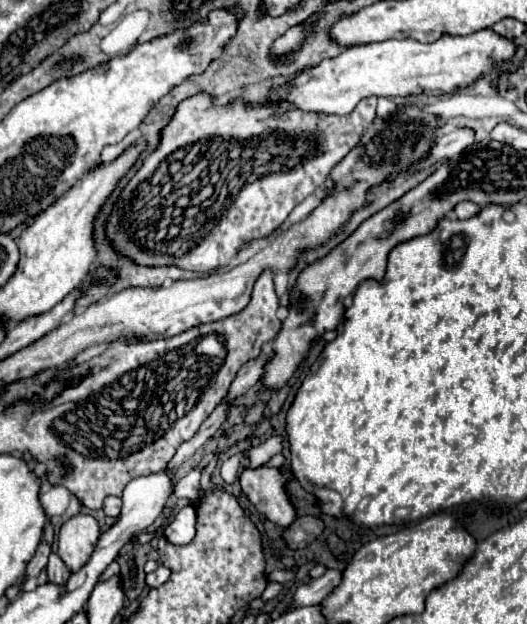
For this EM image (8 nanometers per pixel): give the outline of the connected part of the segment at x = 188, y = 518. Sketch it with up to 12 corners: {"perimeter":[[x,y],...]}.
{"perimeter":[[183,507],[165,527],[173,545],[195,537],[195,507]]}

